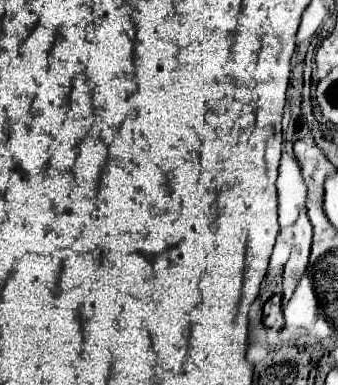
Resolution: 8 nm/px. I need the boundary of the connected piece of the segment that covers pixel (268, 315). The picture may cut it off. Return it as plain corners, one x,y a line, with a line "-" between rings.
275,294
263,306
263,324
273,330
283,328
283,312
281,312
281,294

